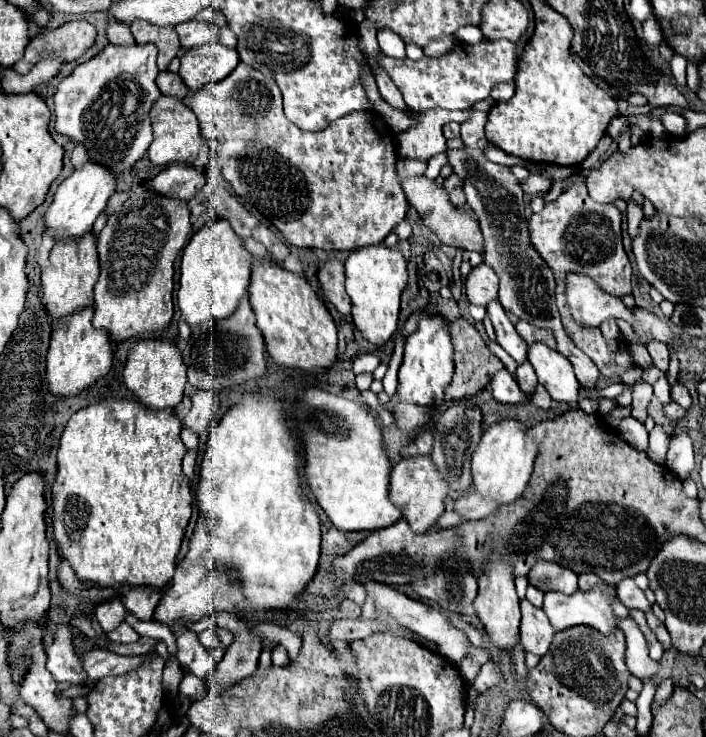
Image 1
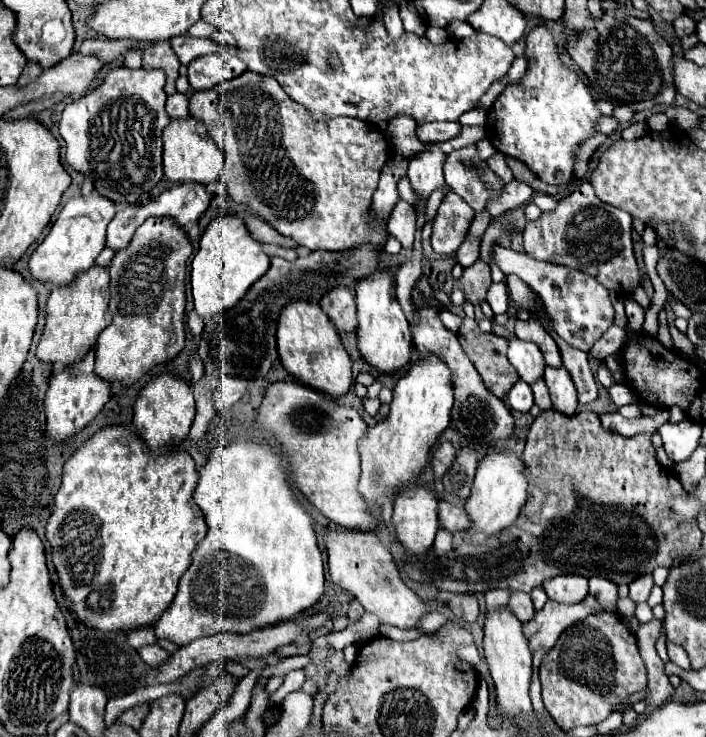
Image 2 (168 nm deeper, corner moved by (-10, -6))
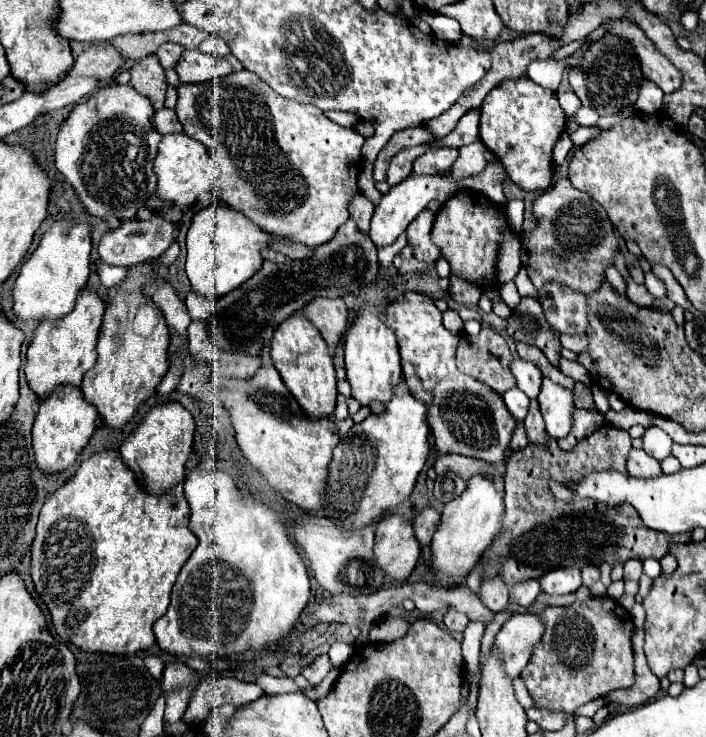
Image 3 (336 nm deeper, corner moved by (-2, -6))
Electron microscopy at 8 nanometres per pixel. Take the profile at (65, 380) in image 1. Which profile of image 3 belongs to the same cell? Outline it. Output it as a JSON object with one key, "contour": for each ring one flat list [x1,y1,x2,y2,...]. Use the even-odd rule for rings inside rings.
{"contour":[[58,385,50,397,40,401,40,409,32,427,32,447,36,455,36,465,46,473,58,473,70,467,82,447,88,443,90,435,96,429,96,407,84,401,80,387,76,385]]}

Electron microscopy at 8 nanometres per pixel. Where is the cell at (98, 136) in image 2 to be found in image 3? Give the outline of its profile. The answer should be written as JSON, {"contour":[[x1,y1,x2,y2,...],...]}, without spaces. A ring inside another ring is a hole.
{"contour":[[112,83,108,87,100,87,84,103,76,105,66,117,66,121,60,125,56,139,56,169,76,189,82,205,90,215,132,219,136,211,146,203,146,199,154,193,156,173,152,165,162,135,156,131,152,117,154,117,154,109,148,97,136,93,132,85]]}

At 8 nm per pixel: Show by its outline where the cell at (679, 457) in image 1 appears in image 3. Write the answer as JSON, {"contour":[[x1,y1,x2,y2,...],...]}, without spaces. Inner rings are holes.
{"contour":[[650,427,644,433,644,451,658,461,672,455,672,443,672,437,668,437,668,433,664,433,660,427]]}

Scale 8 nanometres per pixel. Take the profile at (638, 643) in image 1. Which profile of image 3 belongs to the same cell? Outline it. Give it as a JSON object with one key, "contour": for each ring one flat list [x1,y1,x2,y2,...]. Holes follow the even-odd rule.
{"contour":[[598,698,594,701,591,701,590,703,587,703,586,705,583,705,578,709,576,715,582,715,586,717,592,718,596,711,600,709,602,706,607,705,604,698]]}

